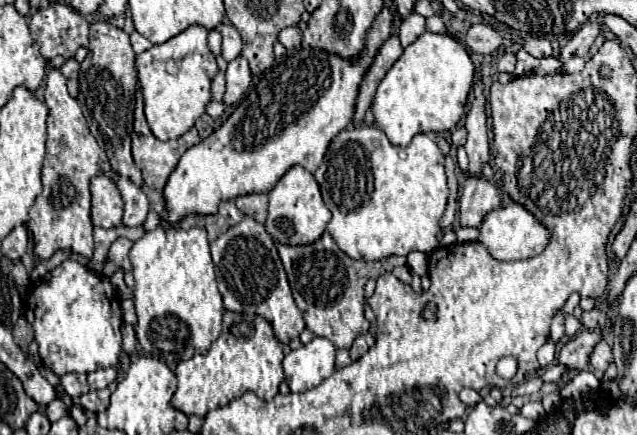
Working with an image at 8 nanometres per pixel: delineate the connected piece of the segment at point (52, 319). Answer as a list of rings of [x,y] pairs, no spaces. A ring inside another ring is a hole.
[[[66,260],[52,270],[50,282],[42,282],[34,290],[32,328],[40,346],[42,364],[56,376],[78,372],[88,374],[98,368],[118,364],[122,350],[122,308],[110,280],[86,270],[76,260]]]

